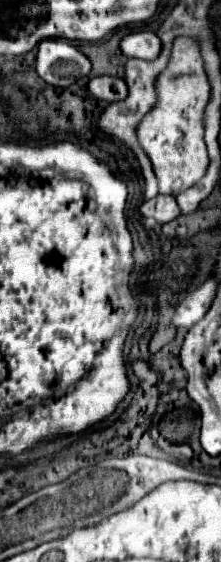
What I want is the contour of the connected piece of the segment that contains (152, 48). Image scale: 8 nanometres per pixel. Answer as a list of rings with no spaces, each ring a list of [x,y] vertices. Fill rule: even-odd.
[[[140,31],[140,33],[132,33],[132,35],[124,37],[120,43],[120,49],[126,57],[154,61],[162,51],[162,43],[156,33]]]

